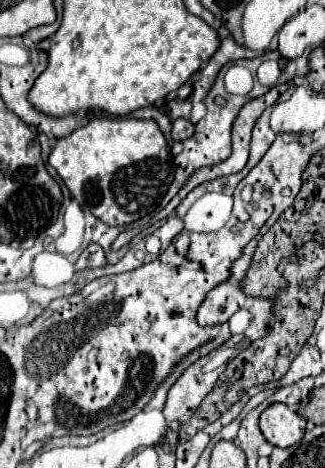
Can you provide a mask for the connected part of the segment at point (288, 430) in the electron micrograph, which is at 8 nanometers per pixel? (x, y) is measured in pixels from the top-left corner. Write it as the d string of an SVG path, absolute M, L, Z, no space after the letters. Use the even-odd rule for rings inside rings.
M283 403L269 405L259 419L263 437L275 447L291 447L305 433L305 419Z

